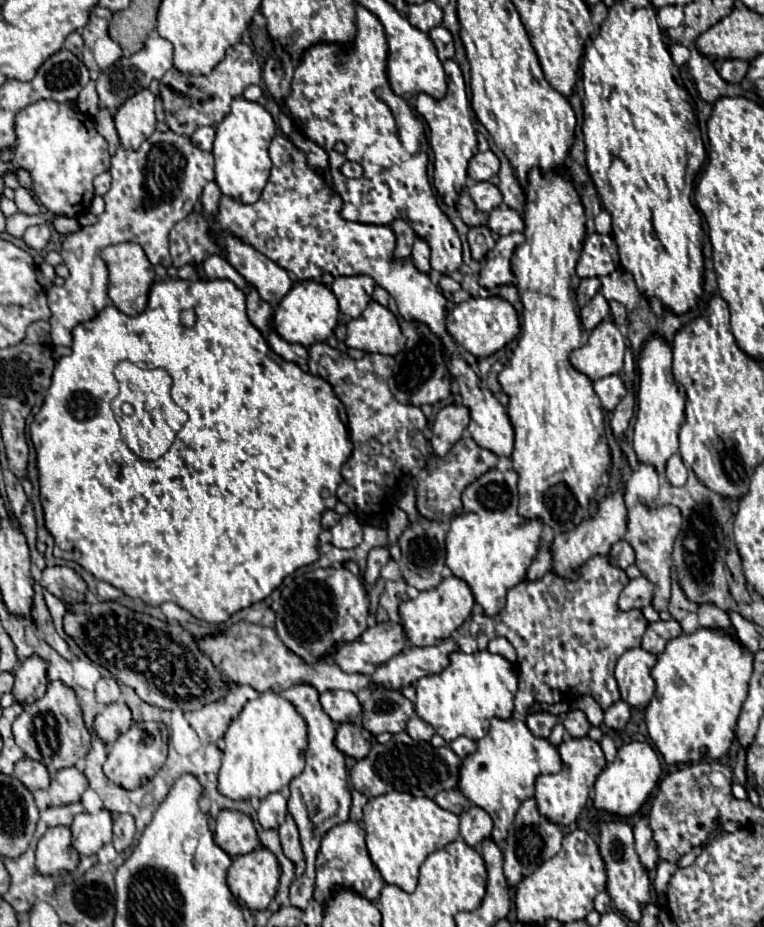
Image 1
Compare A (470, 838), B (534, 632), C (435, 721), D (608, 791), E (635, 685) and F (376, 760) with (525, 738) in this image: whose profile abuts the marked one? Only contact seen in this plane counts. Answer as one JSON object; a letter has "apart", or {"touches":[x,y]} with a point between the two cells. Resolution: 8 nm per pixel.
{"A":{"touches":[488,814]},"B":{"touches":[530,728]},"C":{"touches":[489,724]},"D":"apart","E":"apart","F":{"touches":[458,772]}}

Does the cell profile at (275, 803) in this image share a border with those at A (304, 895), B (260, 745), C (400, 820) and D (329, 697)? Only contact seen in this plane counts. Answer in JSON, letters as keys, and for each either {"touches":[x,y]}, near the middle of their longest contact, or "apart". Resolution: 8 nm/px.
{"A":{"touches":[286,804]},"B":{"touches":[270,794]},"C":"apart","D":"apart"}

